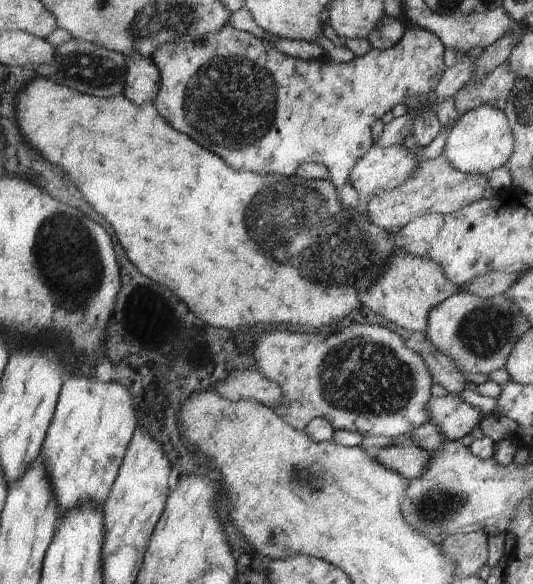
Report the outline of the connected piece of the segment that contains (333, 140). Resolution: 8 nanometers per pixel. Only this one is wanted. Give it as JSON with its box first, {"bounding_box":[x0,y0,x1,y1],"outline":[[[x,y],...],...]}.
{"bounding_box":[153,24,445,210],"outline":[[[406,24],[404,35],[400,37],[400,41],[386,50],[371,48],[366,55],[354,57],[348,63],[335,63],[327,56],[320,58],[318,61],[316,59],[314,61],[312,59],[310,61],[302,61],[302,59],[292,59],[292,57],[286,57],[282,53],[278,53],[268,41],[264,41],[252,33],[235,29],[232,25],[226,25],[224,29],[220,29],[220,31],[205,37],[204,41],[168,44],[158,48],[153,61],[160,69],[162,87],[160,87],[160,93],[158,93],[158,97],[153,103],[157,106],[158,111],[162,113],[162,117],[170,119],[170,123],[176,129],[182,129],[182,133],[194,137],[194,141],[198,141],[200,145],[206,145],[206,149],[218,153],[228,165],[234,165],[234,155],[236,155],[236,169],[238,171],[244,169],[244,171],[254,171],[254,173],[262,173],[262,175],[268,175],[268,173],[276,175],[278,173],[278,175],[291,177],[295,176],[296,170],[307,162],[324,165],[329,172],[329,181],[336,189],[338,202],[342,207],[352,210],[358,208],[358,191],[355,191],[354,187],[350,185],[350,171],[356,165],[356,161],[361,159],[372,146],[370,127],[396,105],[404,104],[412,97],[426,97],[430,89],[436,88],[438,80],[445,69],[442,60],[443,53],[443,44],[436,35],[433,35],[430,31]]]}

